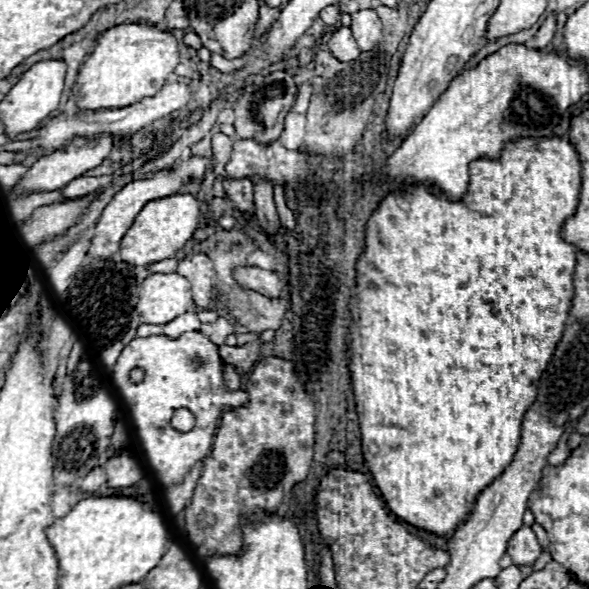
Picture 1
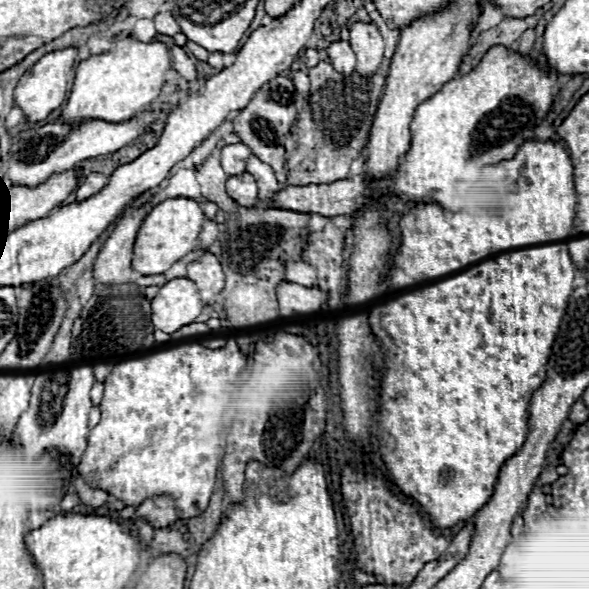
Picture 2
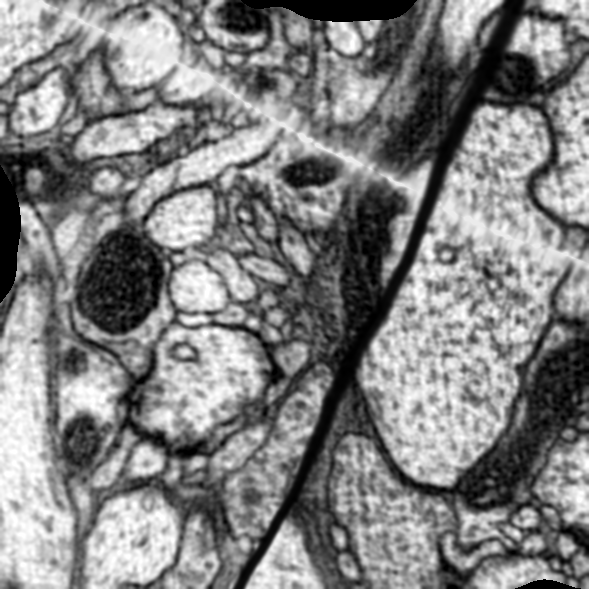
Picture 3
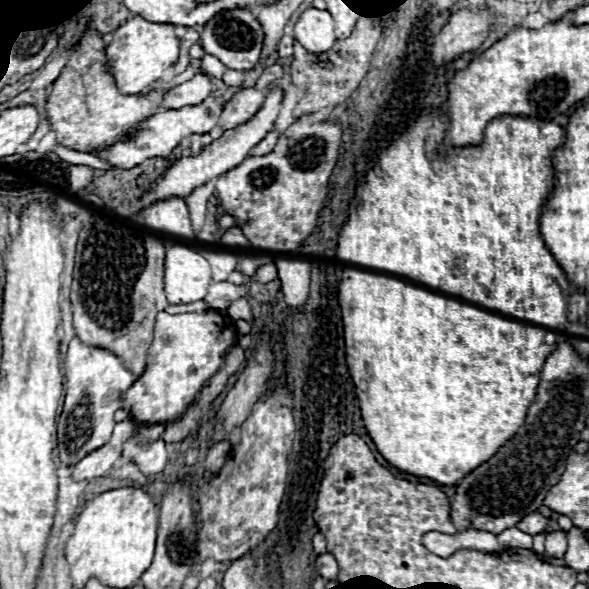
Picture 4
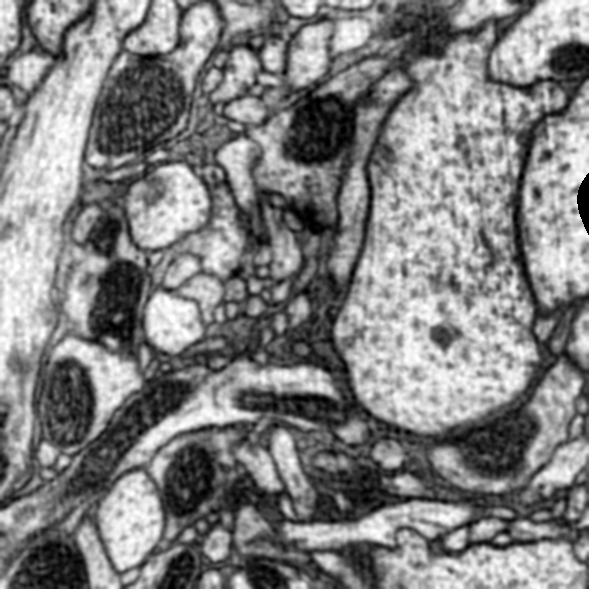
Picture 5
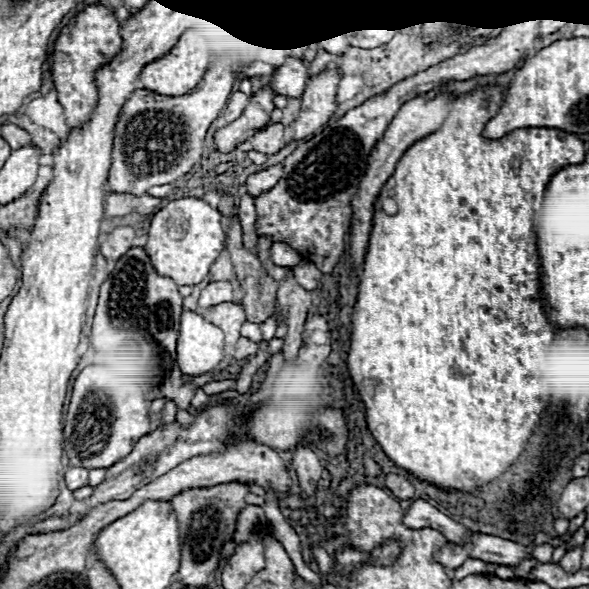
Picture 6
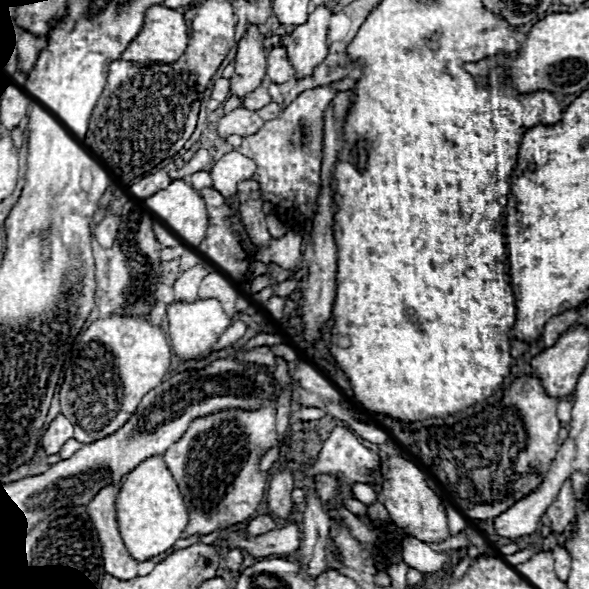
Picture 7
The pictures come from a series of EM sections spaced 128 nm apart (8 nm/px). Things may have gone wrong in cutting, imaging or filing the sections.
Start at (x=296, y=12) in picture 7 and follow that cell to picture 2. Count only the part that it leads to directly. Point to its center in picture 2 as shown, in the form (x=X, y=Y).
(x=341, y=57)

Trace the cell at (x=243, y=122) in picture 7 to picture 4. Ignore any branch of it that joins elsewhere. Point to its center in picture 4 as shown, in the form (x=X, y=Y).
(x=245, y=103)

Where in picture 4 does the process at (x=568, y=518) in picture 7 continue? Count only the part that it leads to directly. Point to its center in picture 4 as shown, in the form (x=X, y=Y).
(x=556, y=544)

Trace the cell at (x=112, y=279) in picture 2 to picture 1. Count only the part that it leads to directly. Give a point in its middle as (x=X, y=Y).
(x=116, y=220)

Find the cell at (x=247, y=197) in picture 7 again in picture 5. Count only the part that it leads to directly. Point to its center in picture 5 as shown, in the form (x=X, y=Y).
(x=288, y=255)

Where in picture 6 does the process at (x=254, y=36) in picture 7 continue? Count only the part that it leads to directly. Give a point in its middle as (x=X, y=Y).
(x=257, y=116)

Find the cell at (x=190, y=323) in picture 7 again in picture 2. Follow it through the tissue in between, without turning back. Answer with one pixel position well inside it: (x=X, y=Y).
(x=179, y=302)

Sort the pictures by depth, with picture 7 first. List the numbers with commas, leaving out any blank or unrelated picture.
7, 5, 6, 4, 3, 1, 2

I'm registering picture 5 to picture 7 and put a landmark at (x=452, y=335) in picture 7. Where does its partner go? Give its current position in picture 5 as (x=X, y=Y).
(x=465, y=330)

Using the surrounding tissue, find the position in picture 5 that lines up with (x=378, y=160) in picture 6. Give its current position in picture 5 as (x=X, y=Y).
(x=372, y=124)

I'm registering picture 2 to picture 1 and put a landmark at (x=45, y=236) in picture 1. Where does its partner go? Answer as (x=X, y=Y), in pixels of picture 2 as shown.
(x=60, y=244)

